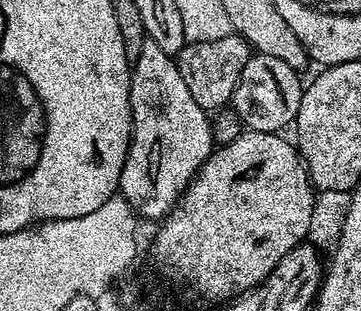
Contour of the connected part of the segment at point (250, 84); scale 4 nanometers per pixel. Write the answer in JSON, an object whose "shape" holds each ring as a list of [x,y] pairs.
{"shape":[[[261,53],[249,56],[246,67],[240,76],[240,83],[236,85],[233,93],[232,107],[244,112],[245,125],[249,130],[258,133],[277,133],[283,132],[284,127],[288,128],[295,122],[298,107],[301,105],[301,95],[304,90],[303,80],[300,81],[299,72],[290,67],[282,59],[276,59],[274,56],[262,55]]]}

